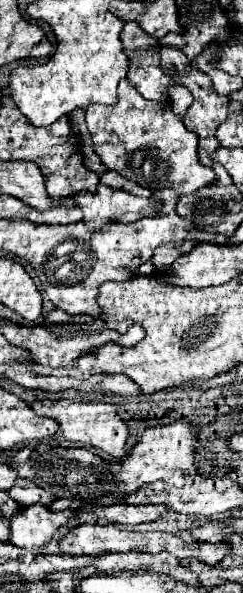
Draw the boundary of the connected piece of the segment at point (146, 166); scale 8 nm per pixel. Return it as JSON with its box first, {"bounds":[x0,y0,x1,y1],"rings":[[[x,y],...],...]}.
{"bounds":[86,78,216,194],"rings":[[[122,78],[118,84],[118,104],[104,106],[104,104],[92,104],[86,108],[86,126],[92,134],[92,142],[96,148],[96,154],[100,156],[102,164],[108,170],[114,170],[128,180],[142,184],[142,186],[154,186],[154,188],[174,188],[182,186],[182,194],[194,194],[206,186],[212,186],[216,182],[216,174],[212,168],[202,166],[198,162],[196,154],[196,134],[190,132],[182,120],[172,112],[170,102],[150,102],[138,94],[138,90],[132,88],[128,78]]]}

